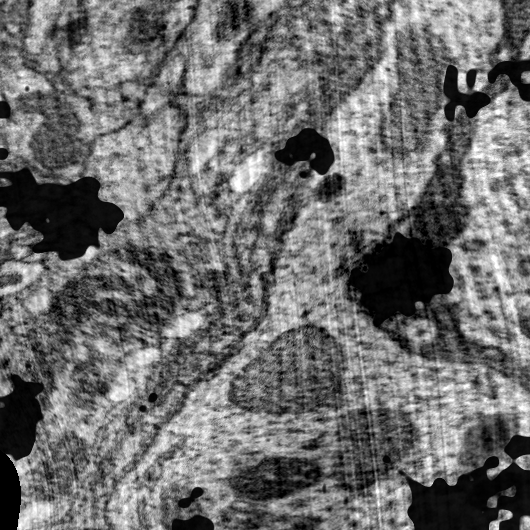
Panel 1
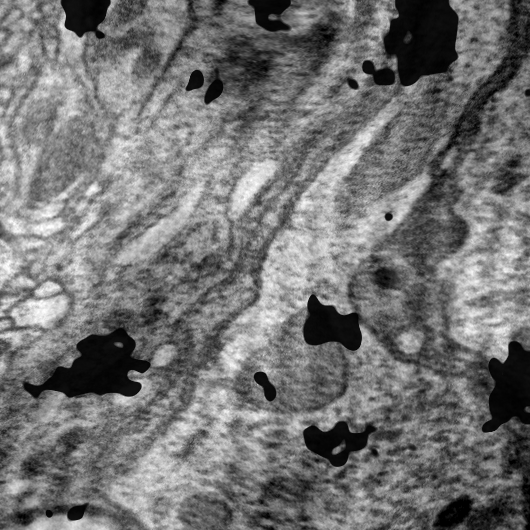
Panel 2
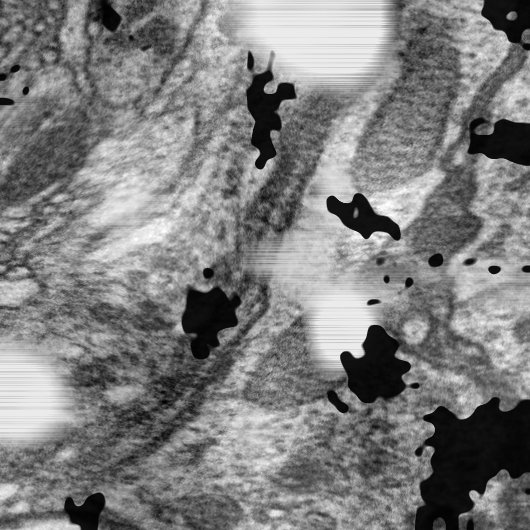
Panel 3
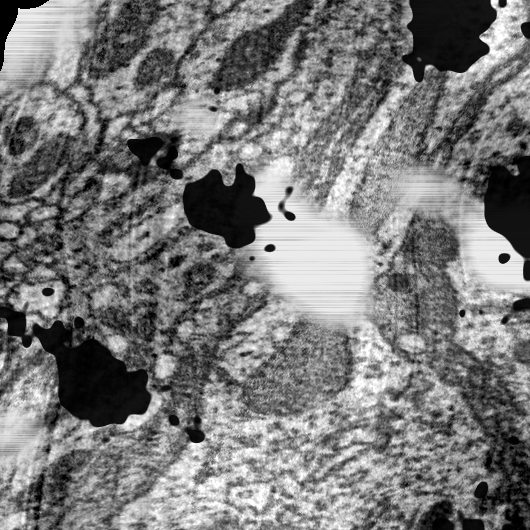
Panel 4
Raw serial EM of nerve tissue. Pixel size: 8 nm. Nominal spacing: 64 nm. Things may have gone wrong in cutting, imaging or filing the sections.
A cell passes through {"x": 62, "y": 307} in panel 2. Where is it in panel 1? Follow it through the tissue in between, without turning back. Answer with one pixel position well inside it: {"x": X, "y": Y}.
{"x": 10, "y": 277}

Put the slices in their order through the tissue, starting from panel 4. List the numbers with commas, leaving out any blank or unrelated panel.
4, 2, 3, 1

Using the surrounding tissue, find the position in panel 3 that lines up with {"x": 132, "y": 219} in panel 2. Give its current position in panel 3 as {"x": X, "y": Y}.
{"x": 112, "y": 221}

